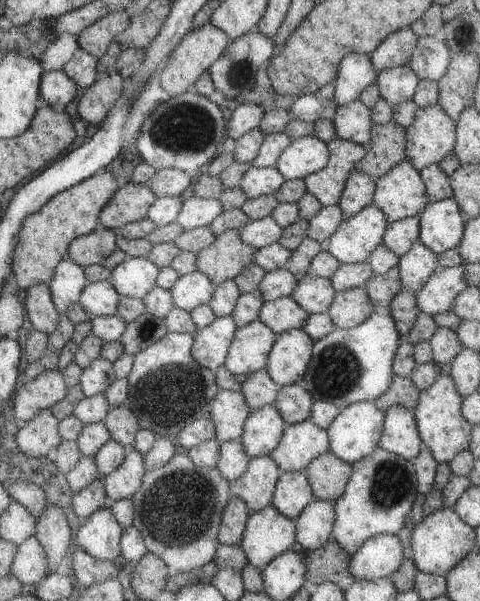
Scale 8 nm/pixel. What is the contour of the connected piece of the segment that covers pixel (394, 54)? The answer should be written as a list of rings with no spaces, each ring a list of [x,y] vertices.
[[[403,28],[389,34],[372,52],[368,58],[376,73],[396,66],[406,65],[410,60],[417,36],[408,28]]]

